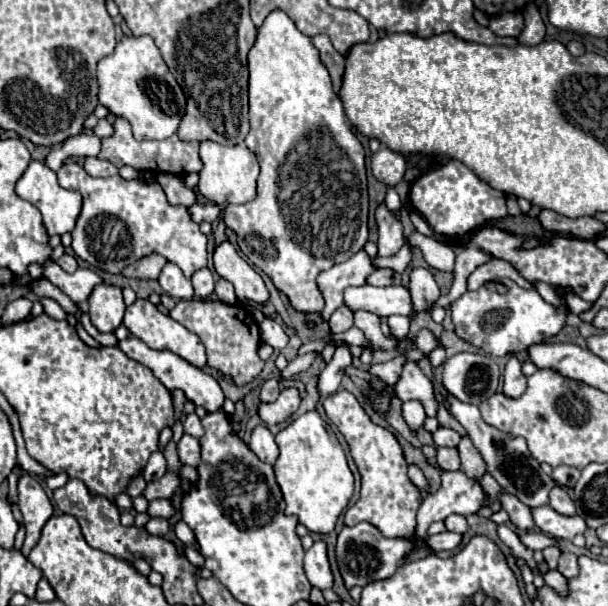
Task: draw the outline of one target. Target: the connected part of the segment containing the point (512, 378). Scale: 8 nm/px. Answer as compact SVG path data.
M511 357L509 363L505 365L505 371L503 371L503 393L511 399L517 399L525 393L525 375L521 373L521 363L517 361L517 357Z

